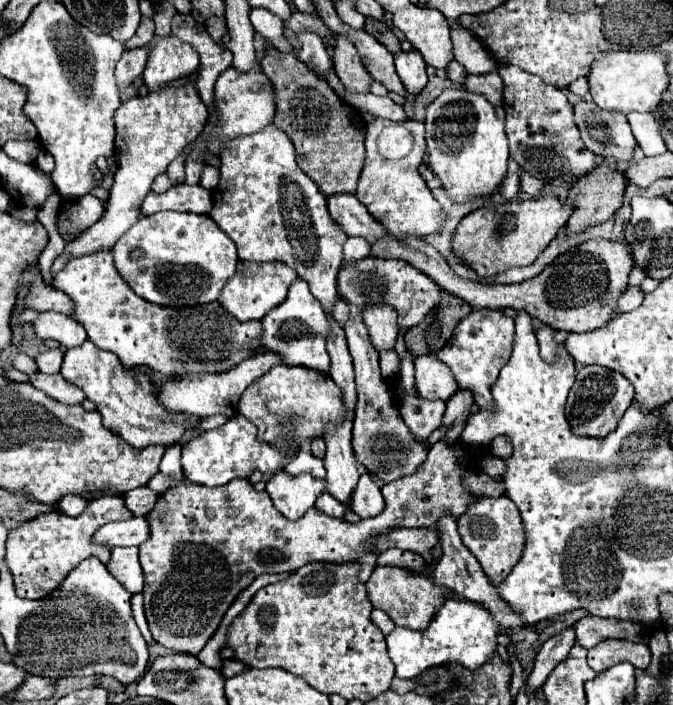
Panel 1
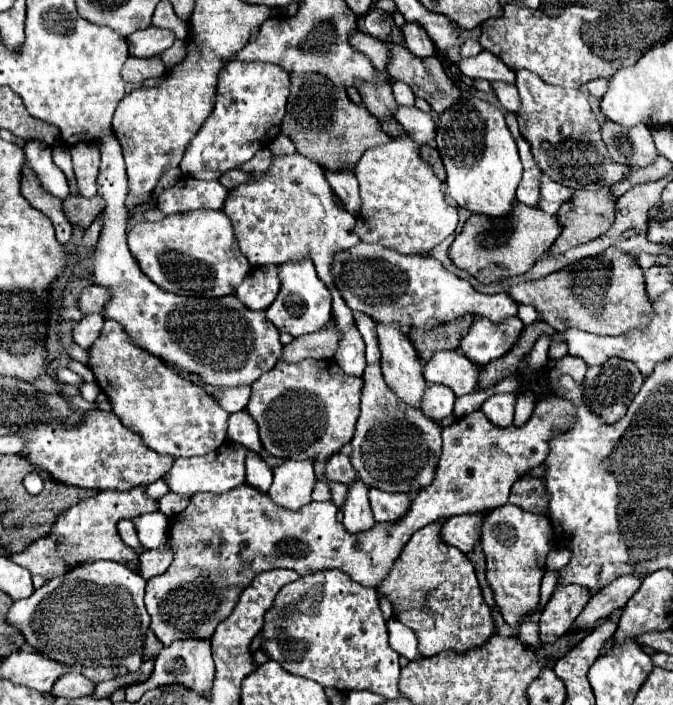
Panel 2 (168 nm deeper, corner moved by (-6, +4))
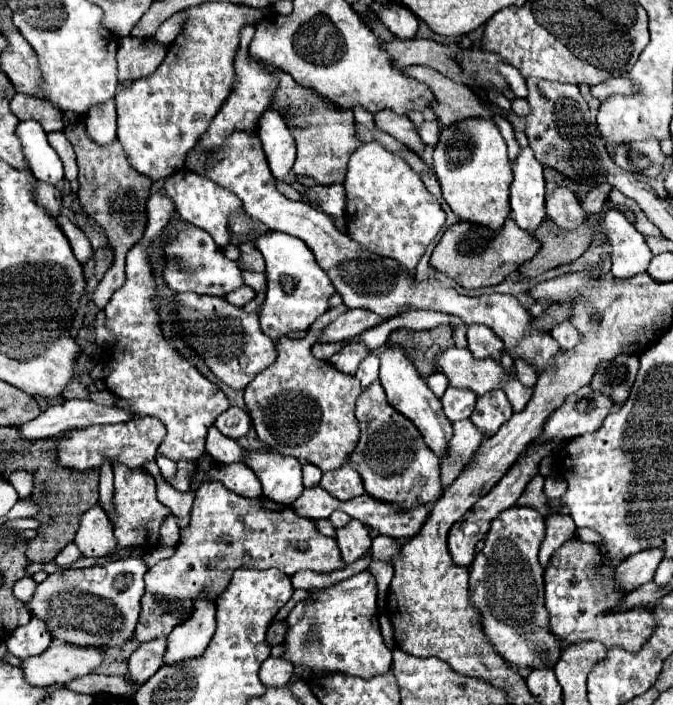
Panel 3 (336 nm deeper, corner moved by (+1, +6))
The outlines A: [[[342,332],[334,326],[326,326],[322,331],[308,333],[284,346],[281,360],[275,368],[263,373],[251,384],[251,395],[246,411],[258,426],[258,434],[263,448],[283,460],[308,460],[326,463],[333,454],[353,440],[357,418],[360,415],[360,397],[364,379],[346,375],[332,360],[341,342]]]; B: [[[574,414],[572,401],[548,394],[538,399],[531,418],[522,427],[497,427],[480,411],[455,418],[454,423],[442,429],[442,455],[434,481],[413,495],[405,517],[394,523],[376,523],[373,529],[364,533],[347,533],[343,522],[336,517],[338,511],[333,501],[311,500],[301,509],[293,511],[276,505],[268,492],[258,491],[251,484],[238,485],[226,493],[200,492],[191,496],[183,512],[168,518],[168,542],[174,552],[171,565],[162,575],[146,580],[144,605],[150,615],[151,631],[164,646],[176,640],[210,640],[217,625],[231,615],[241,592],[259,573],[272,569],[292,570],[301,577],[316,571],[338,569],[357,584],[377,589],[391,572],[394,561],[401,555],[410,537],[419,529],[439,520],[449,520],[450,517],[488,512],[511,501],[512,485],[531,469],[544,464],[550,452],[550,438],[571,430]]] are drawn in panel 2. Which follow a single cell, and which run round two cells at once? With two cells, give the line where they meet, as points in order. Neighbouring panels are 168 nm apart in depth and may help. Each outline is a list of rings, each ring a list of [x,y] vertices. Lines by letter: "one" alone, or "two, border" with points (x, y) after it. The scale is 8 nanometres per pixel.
A: two, border (281, 360), (289, 362), (296, 362), (305, 358), (331, 360)
B: one

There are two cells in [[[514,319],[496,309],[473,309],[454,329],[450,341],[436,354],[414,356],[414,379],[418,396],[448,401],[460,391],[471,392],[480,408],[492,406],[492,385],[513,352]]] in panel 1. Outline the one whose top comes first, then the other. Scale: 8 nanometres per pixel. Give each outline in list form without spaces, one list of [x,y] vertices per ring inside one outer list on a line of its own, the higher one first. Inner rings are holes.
[[[473,309],[454,329],[450,341],[436,353],[437,359],[451,369],[458,390],[471,392],[480,408],[492,406],[492,385],[513,352],[515,330],[514,319],[496,309]]]
[[[436,354],[414,356],[414,379],[418,396],[448,401],[458,390],[453,372]]]

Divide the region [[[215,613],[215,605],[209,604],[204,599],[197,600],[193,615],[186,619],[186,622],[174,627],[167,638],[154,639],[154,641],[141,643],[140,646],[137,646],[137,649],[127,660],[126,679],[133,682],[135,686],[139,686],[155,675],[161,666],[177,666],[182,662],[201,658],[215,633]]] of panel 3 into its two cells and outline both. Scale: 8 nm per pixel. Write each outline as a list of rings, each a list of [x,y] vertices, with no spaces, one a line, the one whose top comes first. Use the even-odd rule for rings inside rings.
[[[204,599],[197,600],[193,615],[167,635],[162,666],[177,666],[204,655],[215,633],[216,606]]]
[[[167,638],[154,639],[137,646],[127,660],[126,679],[135,686],[146,683],[162,666],[163,652],[167,647]]]

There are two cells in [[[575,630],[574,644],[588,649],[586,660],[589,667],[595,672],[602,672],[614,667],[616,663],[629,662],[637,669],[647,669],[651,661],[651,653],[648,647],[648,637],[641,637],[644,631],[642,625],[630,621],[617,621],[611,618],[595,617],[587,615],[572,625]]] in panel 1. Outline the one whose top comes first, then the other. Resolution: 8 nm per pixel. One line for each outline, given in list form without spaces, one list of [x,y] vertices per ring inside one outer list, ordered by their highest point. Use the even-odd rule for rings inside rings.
[[[589,614],[574,623],[572,629],[575,630],[574,644],[588,650],[598,645],[600,641],[611,639],[624,639],[648,644],[647,635],[641,637],[641,631],[644,631],[642,625],[630,621],[617,621]]]
[[[624,639],[600,641],[591,647],[586,655],[589,667],[595,672],[602,672],[614,667],[616,663],[629,662],[637,669],[647,669],[651,661],[648,644]]]

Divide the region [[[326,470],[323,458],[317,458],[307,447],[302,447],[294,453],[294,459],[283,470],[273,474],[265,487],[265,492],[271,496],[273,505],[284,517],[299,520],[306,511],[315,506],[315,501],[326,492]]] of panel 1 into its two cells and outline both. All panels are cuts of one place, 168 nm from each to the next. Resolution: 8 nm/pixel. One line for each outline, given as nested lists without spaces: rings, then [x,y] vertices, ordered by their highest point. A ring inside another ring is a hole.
[[[302,447],[294,453],[294,459],[287,464],[283,471],[290,476],[297,476],[307,472],[313,477],[326,478],[323,458],[317,458],[307,447]]]
[[[283,470],[273,474],[265,487],[273,505],[284,517],[299,520],[315,501],[326,492],[326,478],[313,477],[307,472],[290,476]]]

